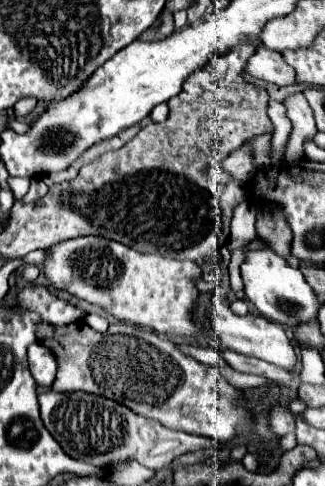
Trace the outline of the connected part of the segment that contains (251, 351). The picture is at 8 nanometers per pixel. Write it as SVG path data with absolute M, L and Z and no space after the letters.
M219 295L213 297L213 309L209 309L207 315L213 319L213 331L215 331L217 339L223 343L223 347L233 349L233 351L247 355L247 357L257 357L257 359L269 361L269 363L279 365L279 367L289 369L289 371L295 369L295 365L299 361L297 349L287 339L287 333L279 323L275 323L275 321L263 317L263 315L253 315L253 313L239 317L227 307L227 303L223 299L219 299Z

